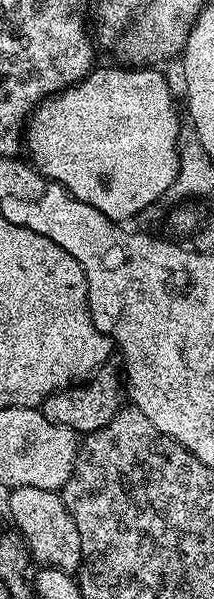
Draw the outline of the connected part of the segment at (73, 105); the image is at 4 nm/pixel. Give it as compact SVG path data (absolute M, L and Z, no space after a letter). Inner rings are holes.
M118 65L119 67L96 66L83 80L71 87L64 87L62 91L46 98L29 116L29 122L25 127L25 147L31 150L31 159L35 167L44 175L44 180L54 181L62 185L71 195L76 195L85 205L93 205L93 209L101 209L105 217L116 221L128 221L134 215L142 213L146 207L151 206L169 191L175 183L179 172L179 145L181 142L181 130L179 131L179 111L175 108L175 99L171 96L171 87L167 84L165 76L151 65L132 67L130 65Z

